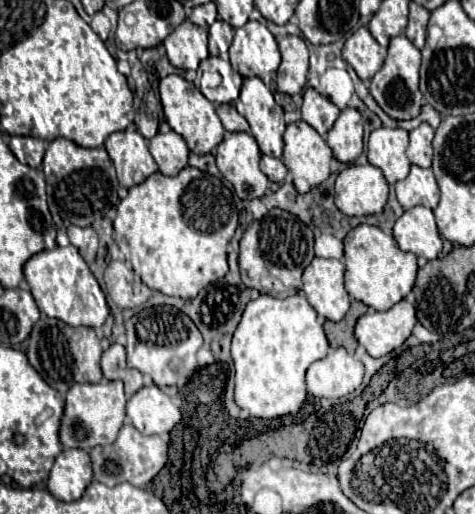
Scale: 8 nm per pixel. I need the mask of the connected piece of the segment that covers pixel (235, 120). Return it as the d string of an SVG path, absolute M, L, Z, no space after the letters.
M233 103L219 105L219 107L217 107L217 115L219 115L219 119L221 119L221 123L223 123L223 127L225 127L227 131L231 131L231 133L237 133L237 131L247 133L247 131L249 131L247 119L237 113L237 109L235 109Z

